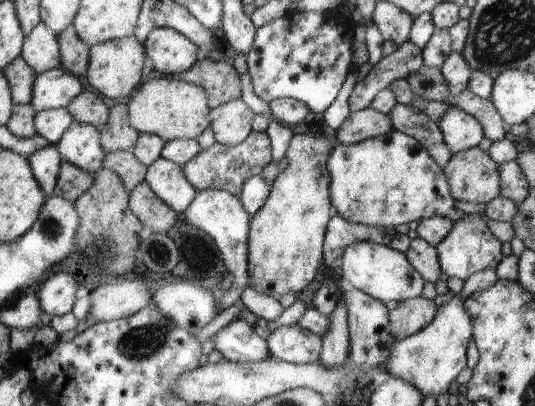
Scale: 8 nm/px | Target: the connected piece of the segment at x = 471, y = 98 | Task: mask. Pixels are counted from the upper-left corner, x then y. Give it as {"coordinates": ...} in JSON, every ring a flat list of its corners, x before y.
{"coordinates":[[467,88,460,95,450,99,449,103,457,105,460,109,477,118,482,124,487,138,493,141,505,138,508,127,489,99,481,98]]}

